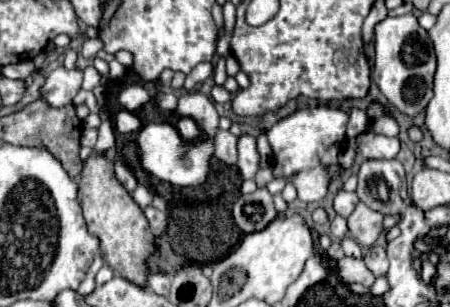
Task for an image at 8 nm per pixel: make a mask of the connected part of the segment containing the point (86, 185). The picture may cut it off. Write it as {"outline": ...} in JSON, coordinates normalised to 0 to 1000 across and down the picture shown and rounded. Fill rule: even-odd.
{"outline":[[[202,508],[189,521],[176,580],[176,664],[184,678],[198,756],[220,775],[229,847],[247,879],[278,912],[296,912],[309,938],[327,932],[327,840],[349,814],[344,769],[331,749],[318,684],[300,664],[287,625],[264,599],[251,560],[251,528],[233,508]]]}

